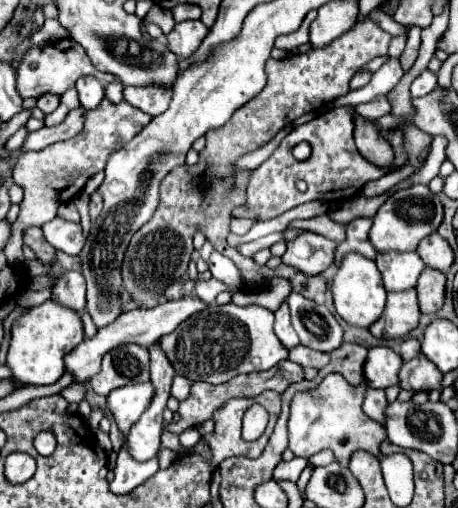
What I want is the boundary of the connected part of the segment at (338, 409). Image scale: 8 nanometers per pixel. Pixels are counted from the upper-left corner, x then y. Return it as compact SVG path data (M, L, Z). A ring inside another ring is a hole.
M328 374L316 388L306 390L304 398L292 398L288 420L290 432L288 448L302 458L310 458L322 450L332 450L336 462L340 462L340 466L344 468L348 468L350 456L356 450L380 454L378 448L380 442L386 440L386 430L362 412L364 390L366 390L364 384L352 388L340 374Z

